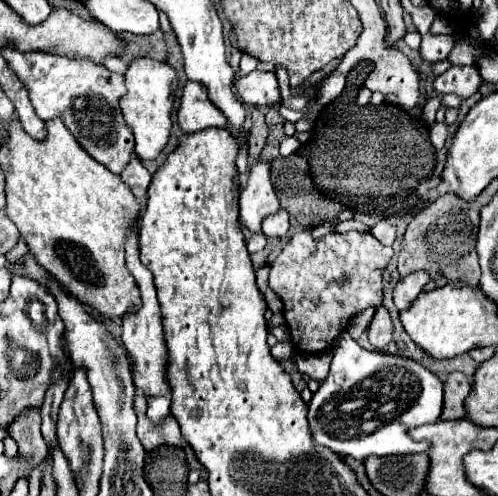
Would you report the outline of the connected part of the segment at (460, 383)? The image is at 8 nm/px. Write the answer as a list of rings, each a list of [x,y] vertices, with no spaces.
[[[452,372],[448,380],[444,382],[444,408],[440,420],[458,420],[464,412],[464,398],[472,390],[470,378],[466,378],[462,372]]]

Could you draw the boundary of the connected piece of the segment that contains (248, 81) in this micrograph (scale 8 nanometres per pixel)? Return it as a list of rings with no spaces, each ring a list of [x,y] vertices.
[[[230,33],[229,40],[232,45],[232,56],[230,56],[230,66],[234,70],[234,92],[240,96],[242,102],[250,104],[250,106],[272,106],[276,102],[280,102],[280,92],[278,92],[278,82],[276,76],[272,72],[250,72],[246,76],[240,76],[238,72],[240,62],[240,52],[234,34]]]

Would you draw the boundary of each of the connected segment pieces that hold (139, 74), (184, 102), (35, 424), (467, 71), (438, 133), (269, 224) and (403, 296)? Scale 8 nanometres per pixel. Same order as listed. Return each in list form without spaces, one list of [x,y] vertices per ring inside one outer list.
[[[138,56],[128,64],[124,78],[126,78],[126,88],[128,88],[124,98],[120,98],[120,110],[122,110],[124,122],[134,134],[134,140],[136,140],[134,150],[138,158],[152,160],[160,154],[160,150],[166,146],[168,136],[170,136],[170,128],[172,128],[170,112],[174,106],[172,82],[176,86],[176,72],[166,62]]]
[[[188,80],[178,108],[178,124],[184,132],[198,132],[210,126],[226,126],[226,116],[210,102],[204,86]]]
[[[40,408],[24,410],[18,420],[10,426],[12,438],[18,442],[18,454],[26,456],[32,460],[32,468],[38,466],[44,456],[48,454],[46,440],[40,434]]]
[[[474,64],[470,66],[452,66],[444,74],[434,78],[434,90],[438,94],[456,94],[462,100],[476,94],[482,86],[482,76]]]
[[[434,122],[429,126],[429,137],[436,150],[441,149],[448,137],[448,127],[445,122]]]
[[[278,210],[272,216],[266,216],[262,222],[262,230],[266,236],[278,236],[282,238],[288,232],[290,224],[288,224],[288,212],[286,210]]]
[[[412,272],[406,278],[398,280],[398,284],[394,286],[394,304],[396,304],[396,308],[398,310],[408,308],[416,300],[416,296],[424,290],[426,282],[430,282],[430,278],[424,272]]]

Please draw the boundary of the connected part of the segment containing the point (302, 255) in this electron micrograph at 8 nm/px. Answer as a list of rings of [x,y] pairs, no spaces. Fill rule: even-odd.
[[[308,230],[298,232],[290,238],[290,242],[284,246],[280,256],[272,262],[270,268],[270,288],[282,298],[284,302],[284,318],[290,330],[290,338],[294,348],[302,352],[322,352],[334,346],[334,340],[346,332],[350,320],[358,316],[362,310],[370,306],[382,304],[382,270],[388,266],[392,258],[392,246],[384,246],[378,242],[370,232],[346,232],[346,234],[326,234],[322,240],[314,242]],[[348,276],[346,286],[338,286],[336,280],[342,280]]]

